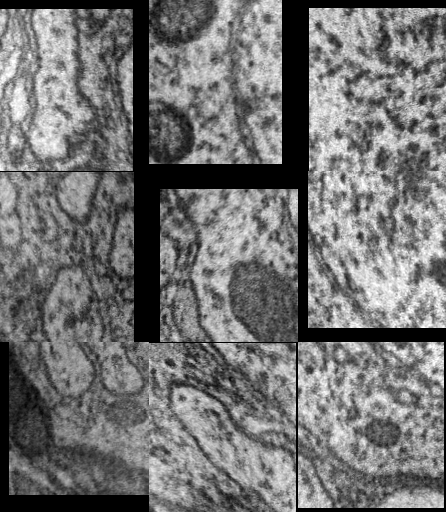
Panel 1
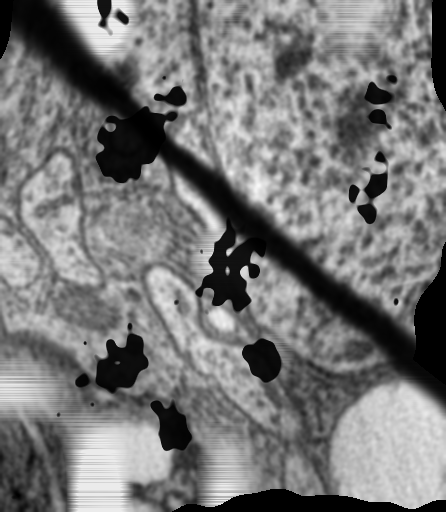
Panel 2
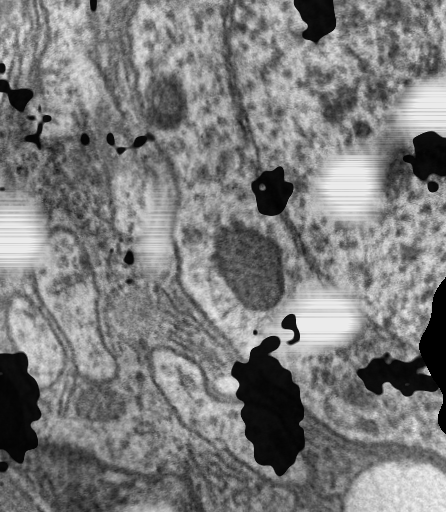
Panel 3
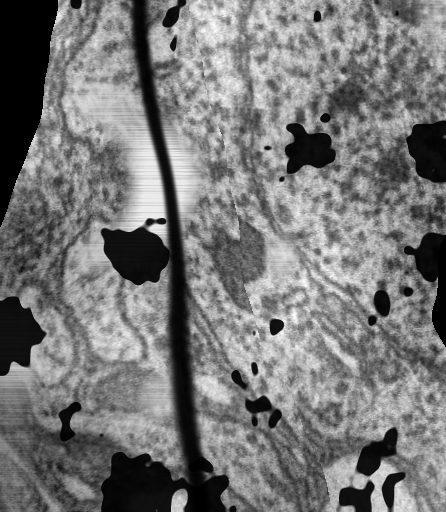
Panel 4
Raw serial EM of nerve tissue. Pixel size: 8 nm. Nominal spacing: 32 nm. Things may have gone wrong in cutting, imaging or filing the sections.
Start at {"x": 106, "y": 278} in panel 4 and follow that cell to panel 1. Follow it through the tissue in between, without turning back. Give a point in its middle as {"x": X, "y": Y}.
{"x": 74, "y": 325}

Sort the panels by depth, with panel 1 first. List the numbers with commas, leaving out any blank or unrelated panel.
1, 3, 2, 4

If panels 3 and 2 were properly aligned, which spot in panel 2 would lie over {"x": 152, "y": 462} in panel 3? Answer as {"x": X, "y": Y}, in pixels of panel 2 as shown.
{"x": 140, "y": 385}

